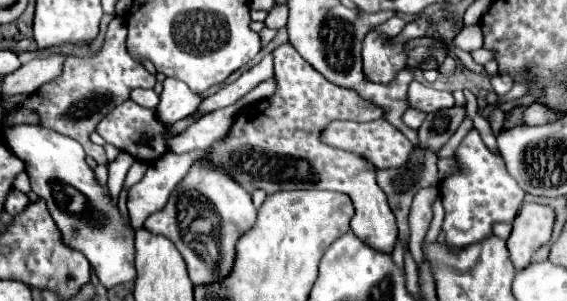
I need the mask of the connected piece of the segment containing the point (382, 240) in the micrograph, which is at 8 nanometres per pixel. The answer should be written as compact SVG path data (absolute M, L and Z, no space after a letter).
M281 44L275 52L277 90L271 98L245 106L233 120L229 132L211 144L207 162L225 170L249 194L265 190L275 194L281 190L337 190L351 196L355 216L351 230L369 246L393 252L397 240L395 216L387 204L383 190L375 182L377 168L355 152L345 152L321 142L321 134L333 120L369 122L383 118L379 106L361 102L353 90L337 88L327 82L299 52L289 44Z

